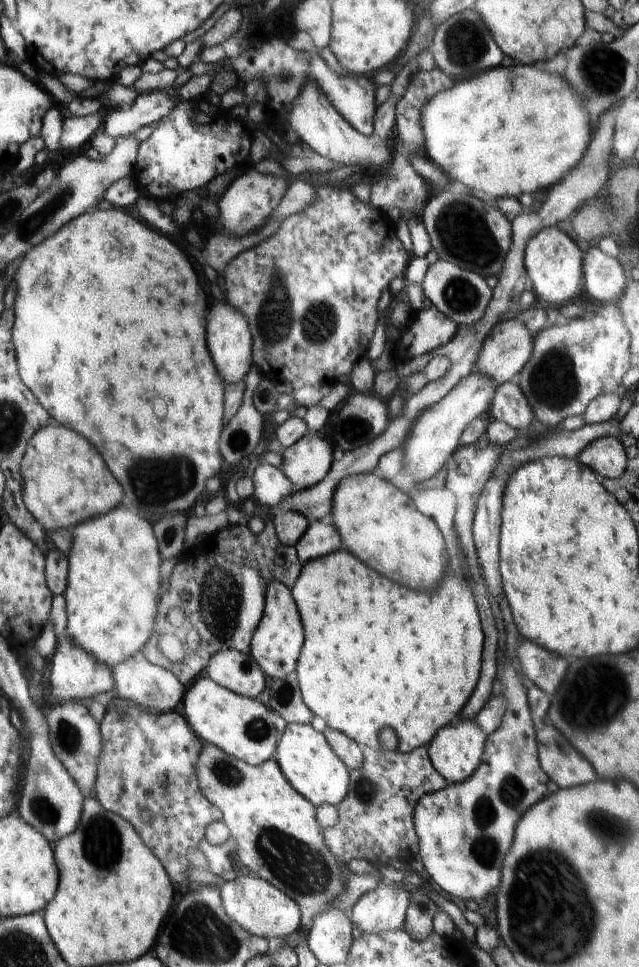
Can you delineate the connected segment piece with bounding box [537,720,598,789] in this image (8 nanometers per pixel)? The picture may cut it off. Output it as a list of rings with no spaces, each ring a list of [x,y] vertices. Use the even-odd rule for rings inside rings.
[[[548,720],[544,728],[537,729],[537,745],[541,767],[560,789],[598,782],[594,768],[570,746],[563,732]]]

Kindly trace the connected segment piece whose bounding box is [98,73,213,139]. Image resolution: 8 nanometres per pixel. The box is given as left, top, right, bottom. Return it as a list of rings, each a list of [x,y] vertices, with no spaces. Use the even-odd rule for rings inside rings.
[[[212,73],[202,76],[192,76],[182,86],[177,86],[175,91],[156,91],[138,94],[136,100],[128,110],[121,108],[112,110],[98,130],[98,133],[108,133],[115,139],[121,136],[134,135],[144,126],[154,126],[160,119],[168,116],[179,101],[188,102],[188,99],[200,92],[204,85],[213,79]],[[188,89],[190,92],[186,93]]]

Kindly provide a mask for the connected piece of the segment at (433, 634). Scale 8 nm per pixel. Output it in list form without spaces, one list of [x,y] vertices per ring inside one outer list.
[[[342,548],[334,552],[334,554],[330,553],[326,556],[306,561],[302,565],[299,576],[300,578],[298,578],[298,582],[295,582],[296,586],[292,588],[291,593],[294,596],[294,600],[296,600],[296,604],[298,604],[298,610],[300,610],[306,642],[304,642],[302,654],[298,658],[294,675],[299,684],[305,705],[315,715],[318,714],[318,716],[324,718],[328,727],[344,733],[363,748],[375,751],[382,750],[380,740],[378,740],[378,732],[382,728],[392,728],[398,738],[396,751],[408,754],[415,748],[426,747],[439,731],[438,728],[441,730],[442,726],[445,727],[459,718],[458,714],[466,706],[468,696],[470,696],[472,688],[476,686],[476,680],[478,680],[478,674],[480,674],[480,658],[482,658],[482,642],[484,642],[484,634],[482,634],[482,624],[480,624],[480,618],[478,618],[476,602],[474,602],[474,596],[472,596],[472,592],[470,592],[470,588],[468,588],[468,584],[464,580],[464,574],[460,572],[460,568],[448,568],[442,584],[434,592],[414,592],[414,590],[406,590],[406,588],[390,582],[388,578],[376,574],[364,562],[354,558],[346,548]]]

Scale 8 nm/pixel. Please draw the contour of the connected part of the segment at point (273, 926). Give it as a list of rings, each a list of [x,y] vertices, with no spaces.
[[[238,868],[237,878],[233,881],[224,881],[219,886],[219,891],[226,914],[254,936],[273,943],[280,939],[288,939],[299,930],[301,912],[296,902],[286,896],[285,892],[254,874]]]

